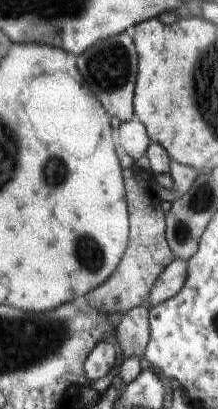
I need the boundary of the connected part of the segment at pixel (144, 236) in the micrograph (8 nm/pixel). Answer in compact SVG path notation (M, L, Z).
M131 168L122 170L124 187L128 206L128 219L130 224L129 240L125 254L117 265L115 272L98 287L85 294L88 306L101 313L125 313L129 309L143 304L146 296L151 292L157 277L163 272L171 261L173 253L166 241L166 214L147 214L145 200L141 198L141 188L137 188L135 172Z

